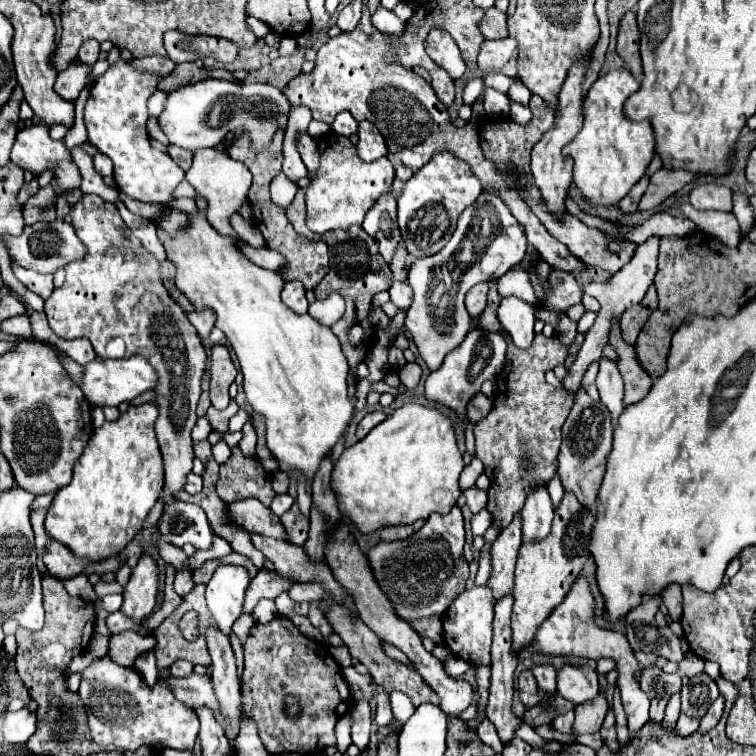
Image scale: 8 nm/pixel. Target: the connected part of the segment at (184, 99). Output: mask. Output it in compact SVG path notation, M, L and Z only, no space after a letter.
M210 78L168 94L166 108L160 114L160 128L168 136L170 144L192 152L220 144L228 132L248 134L252 148L256 152L262 152L266 150L266 146L270 146L276 130L286 128L288 118L290 102L276 86L264 82L236 84L228 80Z

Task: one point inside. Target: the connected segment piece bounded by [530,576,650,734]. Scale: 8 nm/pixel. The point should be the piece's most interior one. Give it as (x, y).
(570, 630)

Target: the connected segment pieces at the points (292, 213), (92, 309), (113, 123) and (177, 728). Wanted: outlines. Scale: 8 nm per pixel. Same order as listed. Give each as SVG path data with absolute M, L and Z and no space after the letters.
M302 188L296 192L296 198L286 208L286 214L298 234L310 240L322 240L330 248L330 270L326 278L320 280L320 286L314 288L314 294L316 298L324 298L326 294L336 290L346 298L346 314L331 329L340 338L342 350L348 356L348 364L352 366L352 374L354 374L354 366L362 362L364 354L372 348L376 331L372 323L368 322L368 310L372 306L372 296L376 292L384 292L390 288L390 282L392 282L390 268L386 266L386 262L382 262L382 256L378 252L378 242L374 242L374 238L370 238L362 226L352 226L348 230L332 230L332 232L326 232L324 236L310 232L310 228L306 226L306 204L304 204Z
M82 194L82 198L70 206L70 220L78 238L86 246L86 256L80 258L80 262L70 262L64 266L66 280L46 300L44 312L48 316L50 328L58 336L66 340L88 338L98 358L130 358L130 356L142 354L158 370L160 382L156 386L156 394L158 394L160 416L156 420L156 436L158 436L160 452L162 452L162 460L164 460L166 490L170 498L174 498L176 492L184 490L186 474L192 472L194 450L192 450L190 432L198 420L196 404L200 398L202 376L208 364L206 350L194 326L188 322L184 310L170 298L168 290L164 288L162 276L160 276L160 262L130 232L130 228L124 224L114 204L102 200L98 194Z
M116 60L92 84L84 120L88 128L88 142L114 162L114 180L118 190L144 204L166 206L174 202L174 190L184 180L184 170L166 152L154 150L146 132L148 98L158 90L160 80L160 74L138 70L134 60Z
M108 656L96 658L82 674L80 698L88 708L88 724L96 744L116 746L122 750L136 750L142 744L164 744L166 748L178 750L193 749L200 728L198 716L174 698L168 682L158 680L150 688L134 668L118 666Z

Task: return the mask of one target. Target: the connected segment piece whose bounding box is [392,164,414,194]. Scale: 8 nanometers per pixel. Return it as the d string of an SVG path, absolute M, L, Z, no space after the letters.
M396 166L396 180L394 180L394 186L392 186L392 190L394 190L394 194L400 194L402 192L402 186L404 186L404 182L408 180L408 178L412 178L412 170L410 168L406 168L406 166Z

